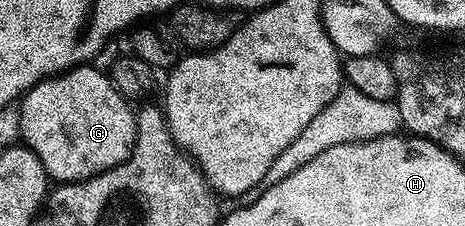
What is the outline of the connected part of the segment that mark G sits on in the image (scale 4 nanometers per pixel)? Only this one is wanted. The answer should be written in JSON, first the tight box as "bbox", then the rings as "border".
{"bbox":[18,64,136,184],"border":[[[80,64],[54,78],[45,78],[18,102],[23,145],[36,154],[49,179],[60,184],[84,182],[87,178],[114,169],[132,155],[136,143],[136,115],[133,107],[128,107],[131,105],[116,91],[111,77],[94,67],[92,64]]]}

